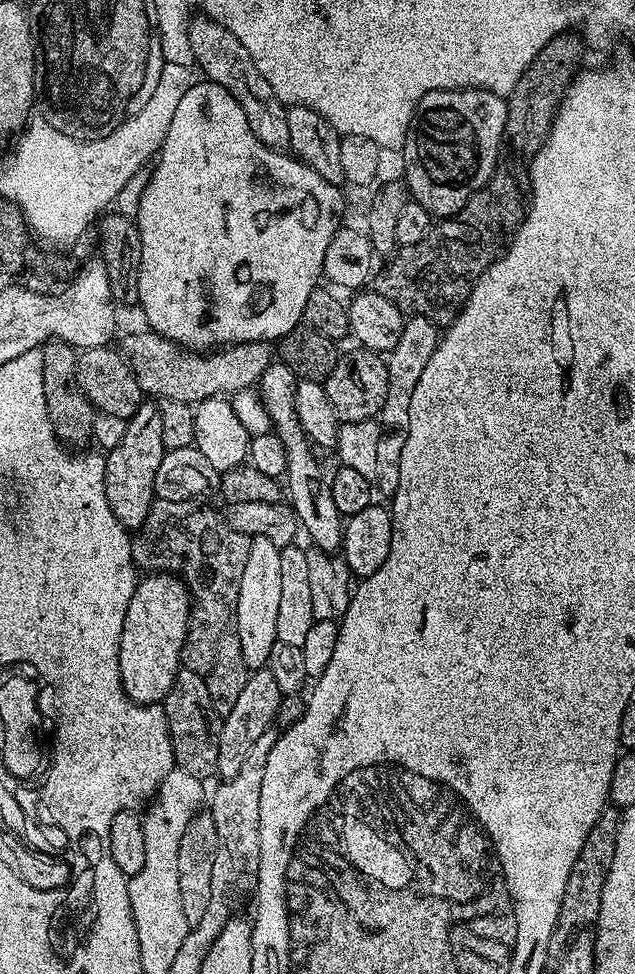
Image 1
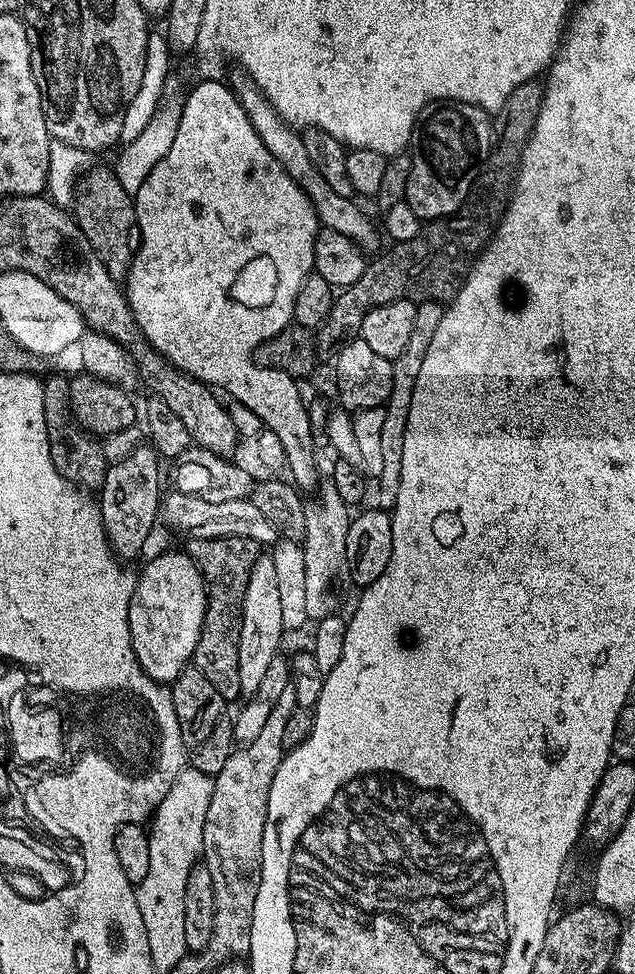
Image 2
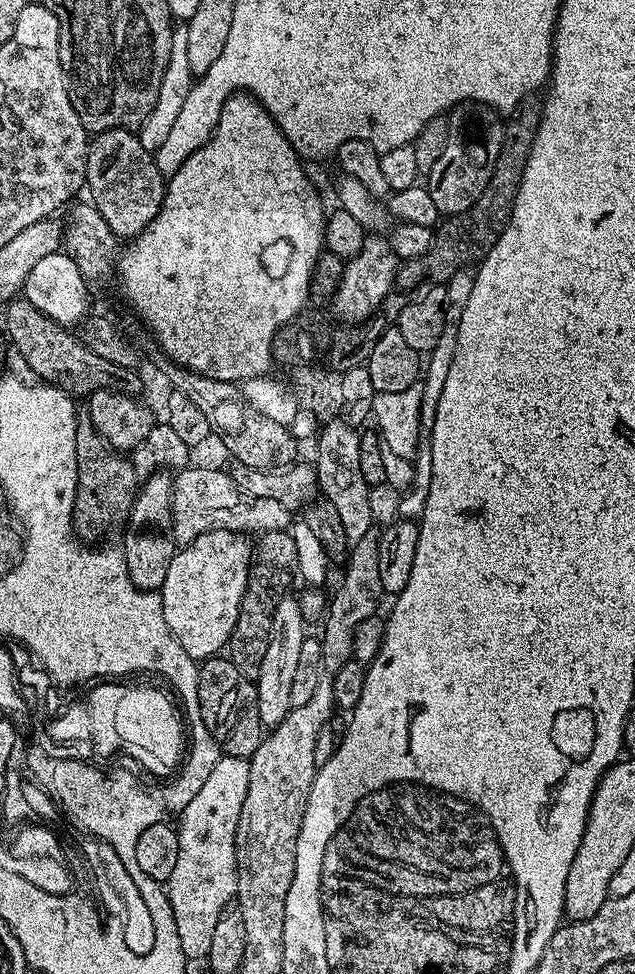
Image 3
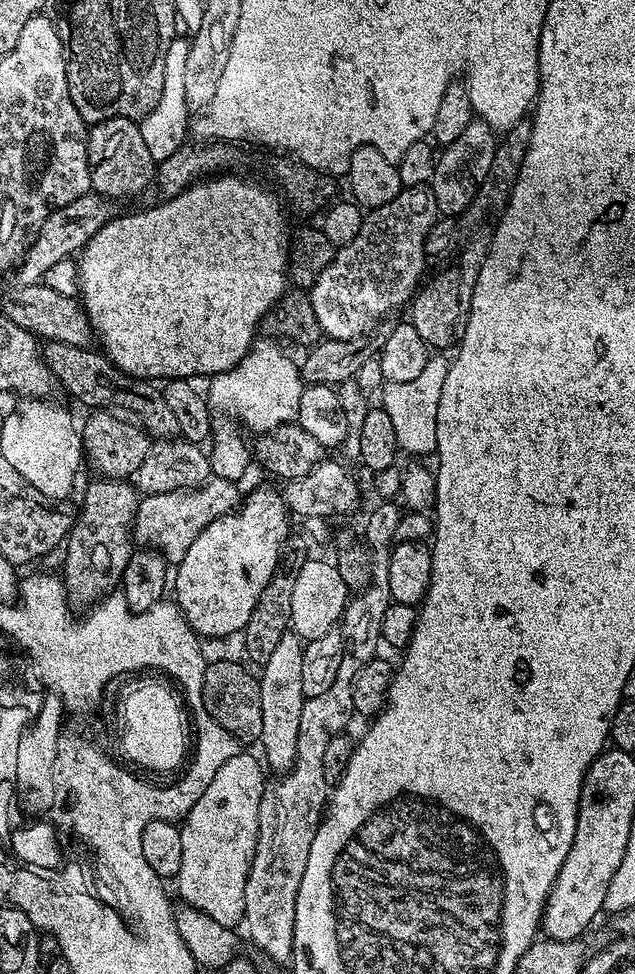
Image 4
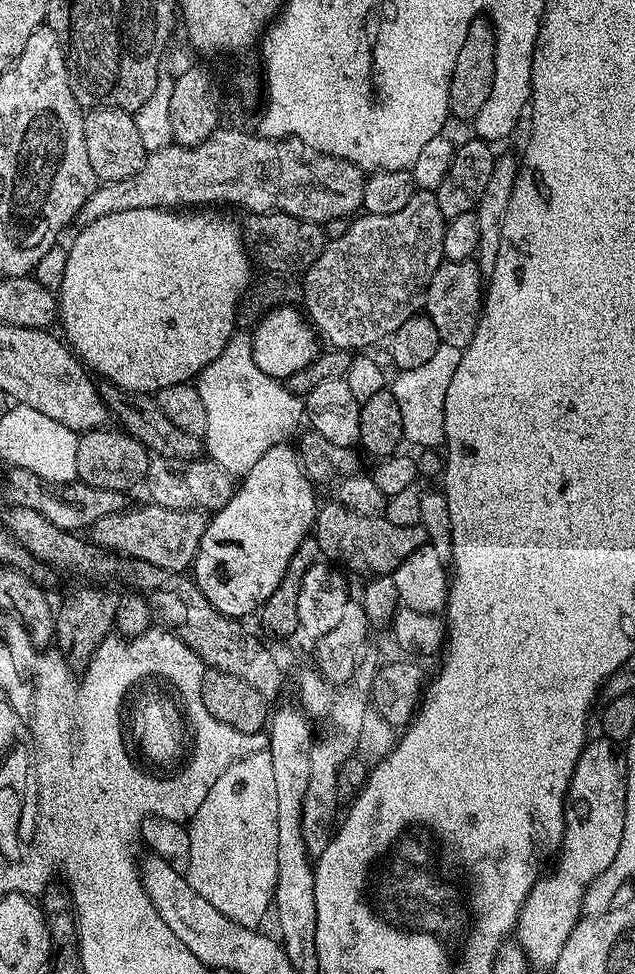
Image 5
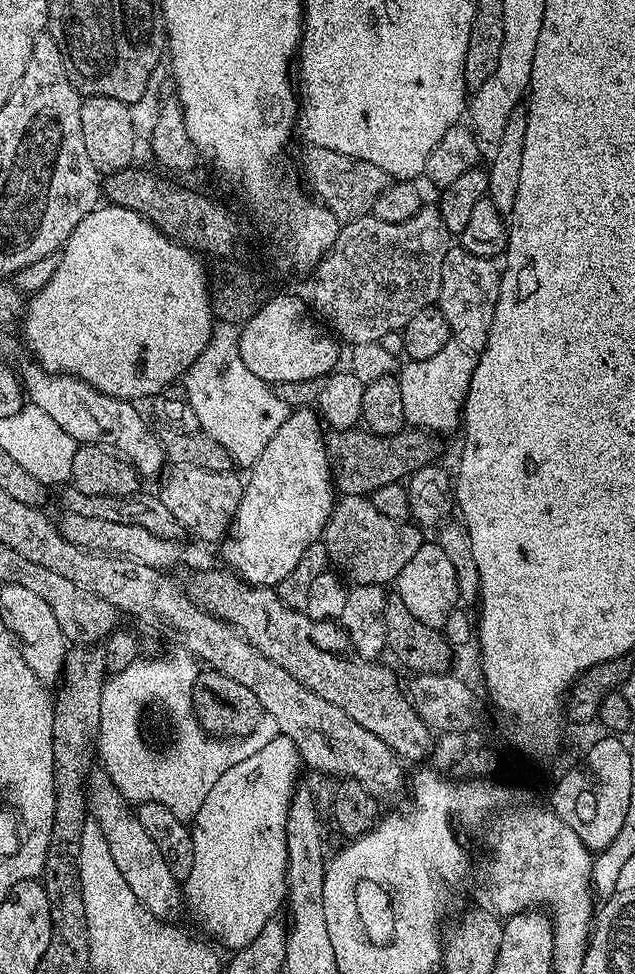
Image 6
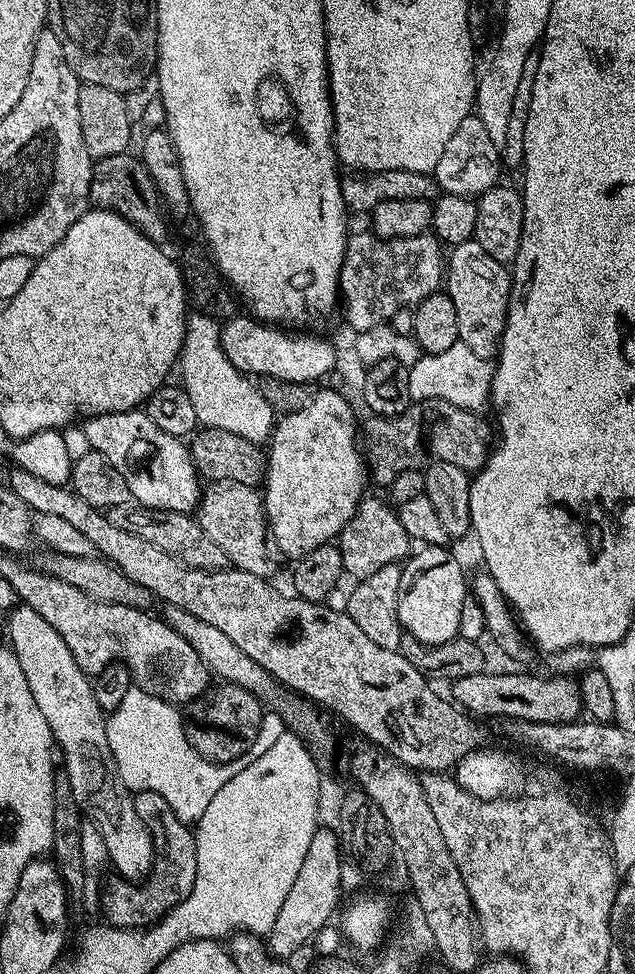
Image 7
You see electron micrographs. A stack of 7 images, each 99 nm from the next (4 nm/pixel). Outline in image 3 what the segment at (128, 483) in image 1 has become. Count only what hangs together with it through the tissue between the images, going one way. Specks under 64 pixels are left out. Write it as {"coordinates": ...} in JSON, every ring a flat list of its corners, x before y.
{"coordinates":[[155,474,143,481,133,501,132,510,126,517,128,529,124,532,122,551,130,582,137,590,155,593,166,582,166,570,178,550,173,532,172,488,173,477,168,474]]}

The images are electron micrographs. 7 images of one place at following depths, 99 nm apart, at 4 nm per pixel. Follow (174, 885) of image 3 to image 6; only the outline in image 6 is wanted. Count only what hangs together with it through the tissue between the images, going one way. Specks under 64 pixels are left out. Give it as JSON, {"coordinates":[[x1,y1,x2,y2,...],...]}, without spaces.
{"coordinates":[[278,735,274,738,274,742,266,742,266,746,262,746,262,750,258,750,258,754,252,755,249,759,244,759,238,766,233,766,222,775,220,784,222,791,224,790,224,804,228,808,232,808,232,812,236,815,236,824,212,824,212,807,214,806,211,799,202,802,202,806,198,810,196,819,191,821,190,831,192,841,194,842,194,866,190,866,190,874,187,880,183,881,182,892,186,897,186,904,192,908,196,908,196,916,200,919,200,924,213,936,216,940,221,940,228,947,228,950,239,950,250,946,250,942,254,942,254,938,258,938,258,934,262,934,262,926,266,926,268,920,273,919,277,915,276,912,286,904,288,895,287,886,287,816,288,807,291,806,292,794,295,792,298,779,296,775,302,772,302,761,300,752,294,746,294,742,288,736]]}

